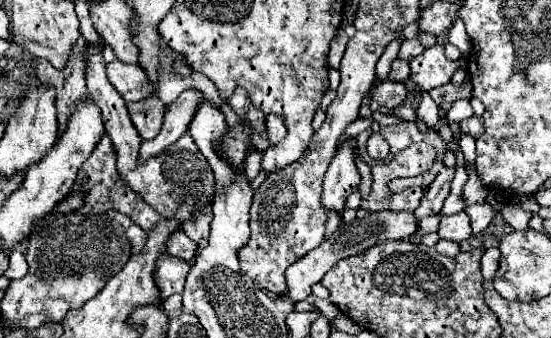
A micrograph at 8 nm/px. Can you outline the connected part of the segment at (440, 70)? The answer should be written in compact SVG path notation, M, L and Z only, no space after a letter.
M434 44L432 48L424 50L422 56L410 60L410 78L422 90L432 90L434 86L448 84L452 74L460 68L460 62L452 62L444 56L444 46Z

